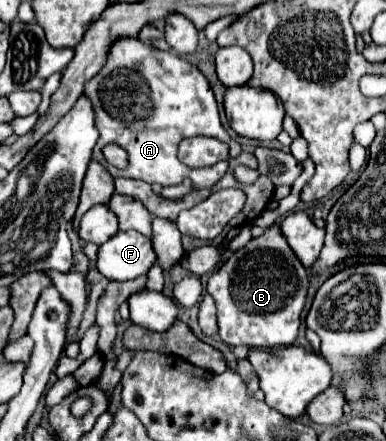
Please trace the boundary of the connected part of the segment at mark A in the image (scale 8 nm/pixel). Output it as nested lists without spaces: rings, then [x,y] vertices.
[[[123,38],[113,44],[109,52],[109,62],[105,68],[85,84],[85,94],[89,94],[99,128],[99,142],[93,150],[93,158],[107,166],[103,156],[105,144],[121,146],[127,156],[127,168],[107,168],[113,178],[127,176],[145,180],[149,184],[157,182],[161,186],[179,186],[185,178],[193,182],[193,188],[215,186],[229,168],[229,162],[217,162],[211,168],[191,170],[177,158],[177,144],[189,136],[213,136],[229,144],[229,156],[237,158],[241,146],[227,134],[221,126],[217,102],[213,90],[197,66],[189,64],[177,54],[157,50],[143,44],[139,38]]]

